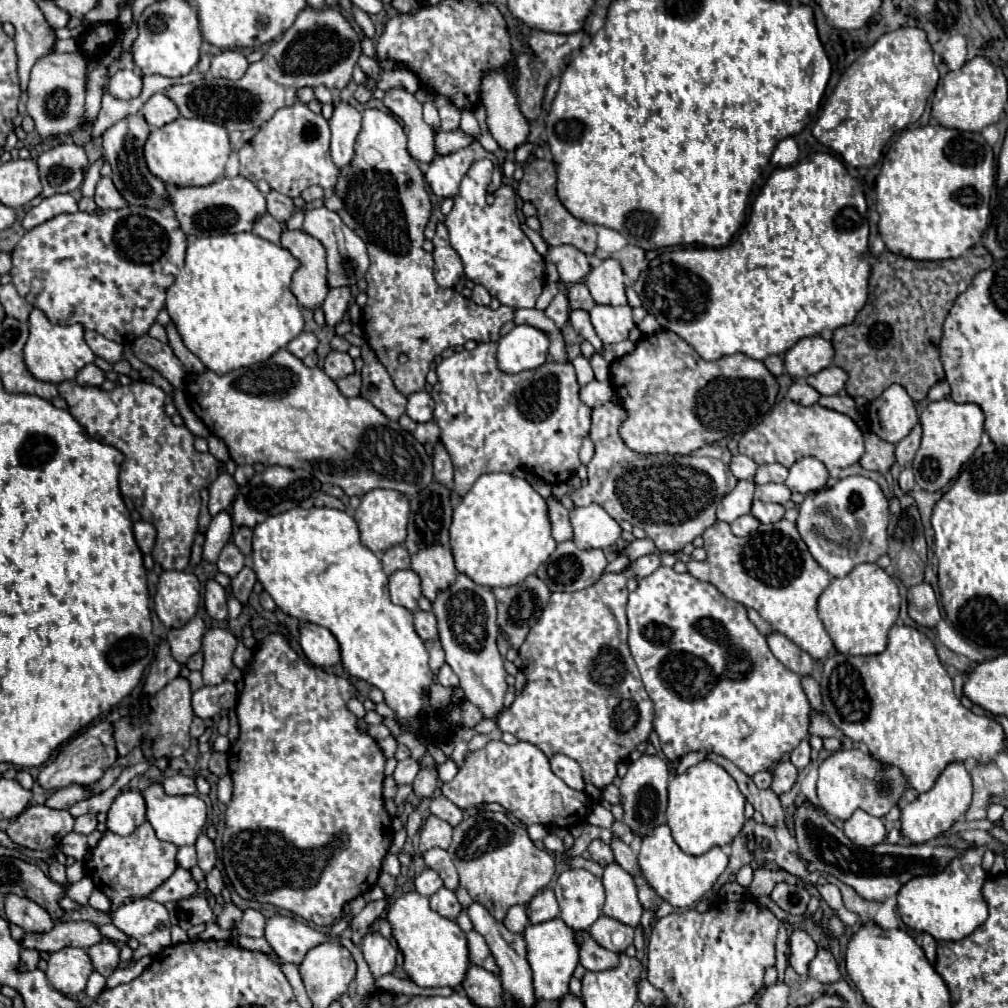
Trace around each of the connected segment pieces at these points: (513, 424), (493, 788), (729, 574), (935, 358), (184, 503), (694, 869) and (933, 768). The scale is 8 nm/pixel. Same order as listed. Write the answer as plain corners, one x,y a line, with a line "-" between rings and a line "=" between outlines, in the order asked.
480,343
472,351
460,351
446,357
438,367
438,383
432,387
436,403
434,421
440,427
440,441
454,463
454,491
464,497
474,481
492,471
512,473
514,469
530,469
546,483
566,483
580,467
578,449
582,439
590,433
592,409
578,397
580,385
570,363
544,363
536,369
518,375
506,375
496,365
496,345
=
490,741
484,749
470,753
458,775
450,783
442,785
442,795
448,797
452,803
456,803
460,809
470,809
482,803
498,803
506,811
510,811
516,819
520,819
524,825
540,823
544,827
550,825
550,829
562,829
562,827
570,829
574,825
580,825
588,815
588,805
590,805
590,797
584,791
570,789
560,777
554,775
554,771
550,769
550,761
542,753
542,749
524,741
518,741
516,745
506,745
504,741
=
780,519
780,521
770,523
770,525
760,525
758,531
748,535
748,537
736,537
730,531
728,523
716,521
712,527
708,527
704,531
702,537
704,537
704,549
708,553
708,559
700,561
700,563
688,561
686,563
688,573
692,573
700,581
706,581
706,583
710,581
726,599
732,599
732,601
738,601
746,607
756,609
762,615
762,619
766,619
774,627
774,631
786,635
802,651
806,651
812,659
824,659
834,651
832,639
826,633
826,629
824,629
824,625
816,613
818,597
822,595
822,591
830,583
830,575
810,555
806,543
798,535
796,523
=
884,251
878,257
876,265
872,267
872,275
870,275
868,301
872,305
864,305
864,309
856,315
854,323
836,329
832,337
834,365
842,367
850,377
846,383
846,391
852,397
866,397
868,401
874,401
876,397
882,395
886,387
890,387
892,383
898,383
908,391
908,395
914,401
926,399
928,389
940,379
944,379
938,343
942,337
942,325
944,325
946,313
954,305
956,297
968,289
974,275
988,267
990,267
988,255
986,257
962,255
958,259
944,259
944,261
914,261
914,259
906,259
890,251
=
62,381
58,385
60,397
68,403
70,415
88,431
90,437
102,443
110,443
118,451
124,453
126,463
120,469
120,489
124,495
130,495
142,519
150,521
158,535
156,545
152,549
152,557
162,569
178,569
184,571
190,561
190,547
194,543
194,535
198,531
198,515
200,515
200,491
218,477
218,459
212,453
198,453
194,449
194,435
184,425
174,425
172,419
164,411
166,393
148,383
148,381
132,381
130,385
116,387
106,393
98,387
82,387
74,381
=
660,825
650,835
642,839
642,847
638,853
638,863
642,867
642,873
650,887
670,905
674,907
692,907
698,899
702,899
716,883
716,879
724,873
728,867
728,855
722,851
722,847
712,847
708,853
694,857
686,855
676,841
672,839
670,827
=
894,625
888,633
888,647
880,655
852,657
834,653
824,663
820,689
830,721
852,741
864,743
878,761
900,767
918,793
930,791
946,765
954,761
966,763
968,759
974,759
976,763
986,765
992,763
996,755
1006,753
1006,735
1002,725
994,719
974,715
960,703
960,699
956,699
952,679
940,663
932,641
914,627

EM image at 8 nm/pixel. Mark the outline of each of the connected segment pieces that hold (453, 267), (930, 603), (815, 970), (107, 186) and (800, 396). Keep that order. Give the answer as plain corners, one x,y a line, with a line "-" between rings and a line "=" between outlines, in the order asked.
438,223
436,225
436,237
432,239
434,243
434,277
438,285
442,287
454,287
460,277
462,277
462,259
454,249
450,249
450,239
446,237
446,225
=
920,583
916,587
910,587
908,591
908,615
922,627
934,629
938,625
940,607
936,601
936,595
928,583
=
818,947
818,955
816,955
814,961
810,963
808,977
816,979
816,981
820,981
820,983
836,983
836,981
842,979
834,955
832,955
830,951
826,951
824,947
=
102,177
98,181
96,193
94,193
94,201
96,201
96,205
100,209
122,209
122,207
126,207
126,201
118,193
118,189
114,187
110,177
=
796,381
796,383
788,389
788,399
796,401
796,403
800,403
800,405
806,405
806,407
818,403
818,397
820,397
820,393
818,393
814,387
810,387
808,383
804,383
804,381

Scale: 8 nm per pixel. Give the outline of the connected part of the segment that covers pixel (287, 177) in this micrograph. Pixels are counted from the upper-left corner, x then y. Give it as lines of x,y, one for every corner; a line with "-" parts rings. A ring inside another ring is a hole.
296,103
276,111
276,115
254,135
250,145
252,161
246,173
250,181
264,179
274,191
292,199
300,197
310,185
324,187
326,195
334,191
340,171
330,157
330,127
322,115
312,113
306,105

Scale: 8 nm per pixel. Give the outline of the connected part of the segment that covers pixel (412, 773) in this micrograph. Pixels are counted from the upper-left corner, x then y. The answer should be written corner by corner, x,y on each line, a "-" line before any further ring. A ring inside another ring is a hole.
406,757
404,761
398,761
398,767
392,777
394,777
396,785
410,785
414,781
414,777
418,775
418,771
420,771
420,765
412,757

